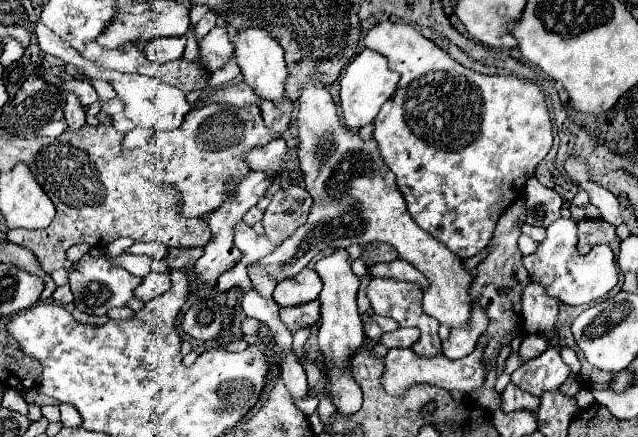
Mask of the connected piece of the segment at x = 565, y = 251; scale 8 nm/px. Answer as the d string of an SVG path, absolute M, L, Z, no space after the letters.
M559 218L547 228L547 238L539 244L535 254L523 256L523 266L527 272L547 288L547 294L565 302L565 304L591 304L601 300L619 280L619 270L615 266L614 253L608 245L597 245L588 254L581 255L577 252L577 224L571 218Z

